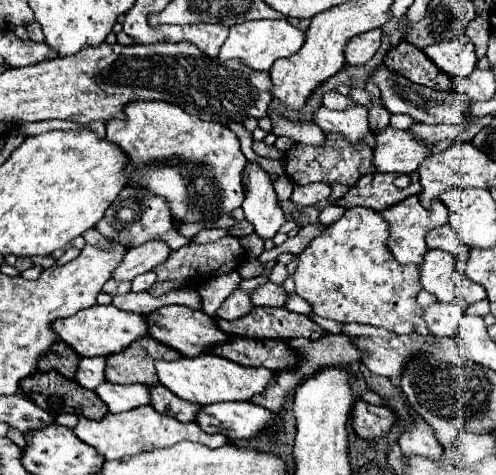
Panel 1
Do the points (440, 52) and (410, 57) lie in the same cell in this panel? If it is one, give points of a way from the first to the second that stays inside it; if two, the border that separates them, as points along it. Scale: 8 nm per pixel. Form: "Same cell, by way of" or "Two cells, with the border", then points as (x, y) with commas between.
Two cells, with the border (424, 50), (427, 57), (443, 73), (452, 78)

